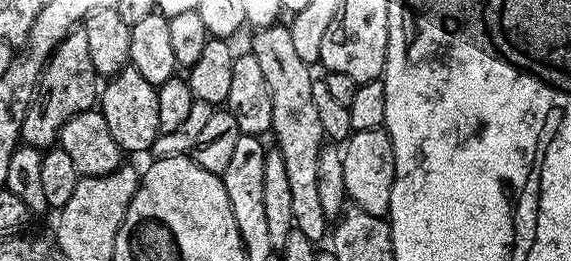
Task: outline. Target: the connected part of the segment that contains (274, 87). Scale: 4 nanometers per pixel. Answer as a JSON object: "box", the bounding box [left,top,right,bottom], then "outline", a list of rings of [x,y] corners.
{"box":[250,23,329,242],"outline":[[[276,23],[263,29],[255,29],[250,52],[255,54],[257,64],[269,83],[269,99],[273,99],[273,123],[271,133],[274,144],[285,159],[285,172],[289,175],[291,206],[293,206],[294,228],[311,241],[322,242],[329,233],[329,219],[321,207],[321,195],[317,191],[317,155],[325,144],[321,119],[317,107],[313,107],[313,69],[301,63],[297,50],[293,48],[293,35],[286,24]]]}

